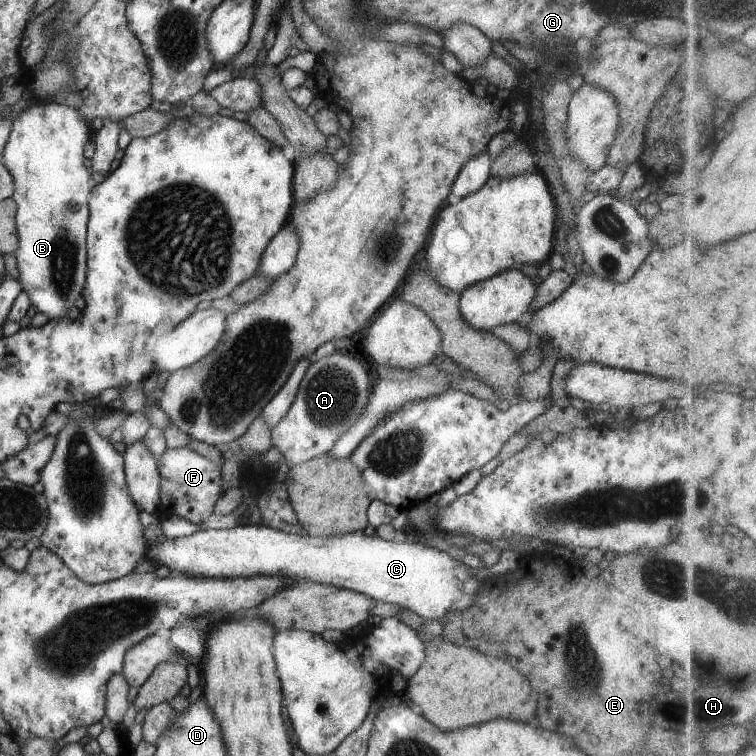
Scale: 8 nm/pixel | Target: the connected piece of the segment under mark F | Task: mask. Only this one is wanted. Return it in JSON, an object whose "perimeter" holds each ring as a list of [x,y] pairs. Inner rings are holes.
{"perimeter":[[[188,445],[167,449],[157,462],[161,479],[159,515],[202,524],[202,520],[212,514],[218,498],[223,494],[221,466],[216,466],[212,460],[194,452]]]}

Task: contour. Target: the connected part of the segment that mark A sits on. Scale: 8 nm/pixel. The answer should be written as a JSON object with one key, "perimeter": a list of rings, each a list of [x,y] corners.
{"perimeter":[[[338,352],[310,364],[310,370],[306,370],[306,374],[300,382],[294,403],[290,406],[286,416],[271,430],[273,446],[280,451],[290,467],[324,455],[340,438],[340,434],[350,430],[351,424],[362,416],[366,402],[370,398],[371,387],[376,379],[373,373],[368,373],[368,370],[360,362],[352,360],[344,354],[338,354]]]}

